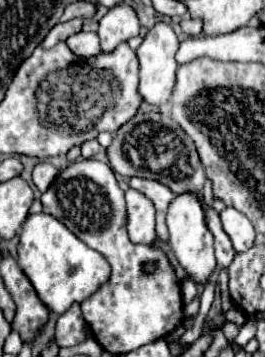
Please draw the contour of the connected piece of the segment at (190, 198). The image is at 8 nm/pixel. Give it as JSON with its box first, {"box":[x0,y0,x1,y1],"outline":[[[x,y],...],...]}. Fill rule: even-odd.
{"box":[167,194,217,284],"outline":[[[179,194],[169,206],[167,212],[167,228],[169,228],[169,244],[173,248],[173,254],[177,256],[179,264],[185,268],[187,276],[197,284],[207,284],[213,270],[217,268],[215,254],[213,254],[213,236],[205,224],[205,212],[203,202],[195,194]]]}

